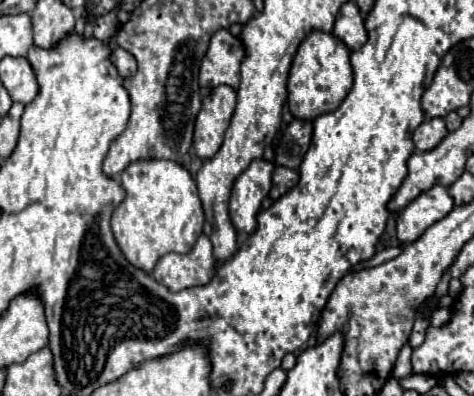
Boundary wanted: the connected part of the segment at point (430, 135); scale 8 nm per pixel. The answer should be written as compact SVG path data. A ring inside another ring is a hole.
M427 118L415 132L413 132L413 142L415 148L421 152L433 150L443 138L447 136L447 128L443 118Z

